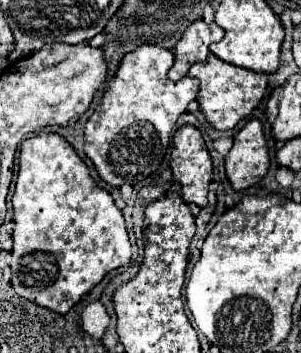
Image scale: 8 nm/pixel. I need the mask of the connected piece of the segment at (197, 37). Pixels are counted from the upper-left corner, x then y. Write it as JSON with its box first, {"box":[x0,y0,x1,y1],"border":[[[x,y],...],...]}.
{"box":[168,19,224,81],"border":[[[202,19],[190,23],[182,35],[182,39],[176,43],[174,47],[174,65],[168,71],[168,77],[172,81],[178,81],[182,77],[188,75],[188,69],[194,63],[204,63],[208,53],[210,53],[210,45],[220,41],[224,37],[224,29],[220,29],[216,23],[204,23]]]}

